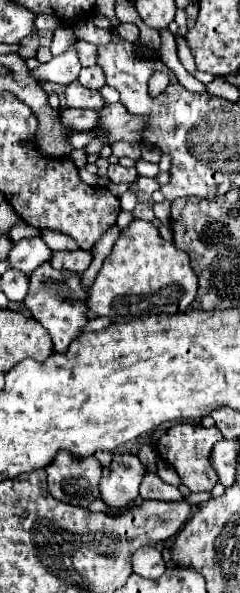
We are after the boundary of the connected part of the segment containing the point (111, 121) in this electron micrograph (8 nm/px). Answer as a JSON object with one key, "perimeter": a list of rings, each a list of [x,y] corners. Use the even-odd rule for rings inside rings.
{"perimeter":[[[107,104],[99,112],[99,124],[93,128],[95,136],[83,148],[85,154],[99,154],[103,146],[115,142],[139,142],[143,120],[127,114],[123,104]]]}

